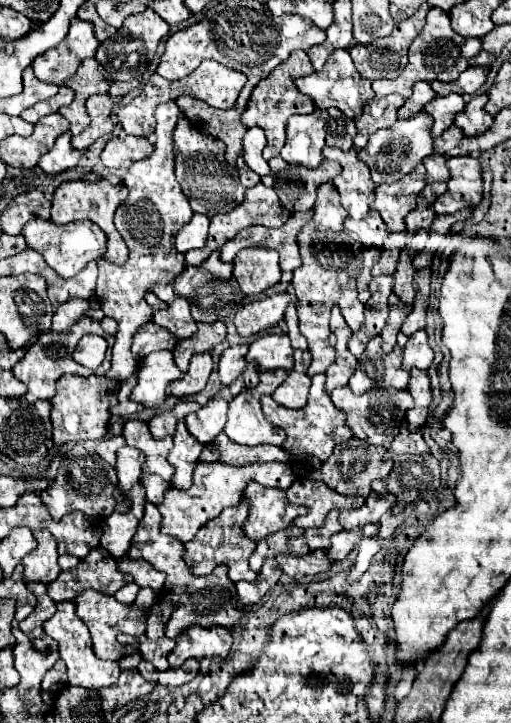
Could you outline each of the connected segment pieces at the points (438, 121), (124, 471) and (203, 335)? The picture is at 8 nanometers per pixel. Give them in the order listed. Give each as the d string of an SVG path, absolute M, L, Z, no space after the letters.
M449 94L449 96L435 96L431 102L427 102L425 112L429 112L435 120L433 128L431 128L431 136L439 136L445 128L449 128L453 124L455 114L459 114L465 106L465 100L461 94Z
M123 446L117 450L117 462L115 462L115 470L117 470L117 478L119 478L119 488L127 490L127 494L131 494L131 498L135 498L135 506L131 508L131 514L137 518L139 512L143 512L143 490L135 490L135 482L139 482L141 478L141 466L143 466L145 458L143 454L139 454L139 450L131 448L131 446Z
M199 322L197 324L197 332L193 334L193 338L187 338L183 342L177 342L173 354L175 354L175 362L177 366L187 372L189 368L189 358L193 354L199 354L199 352L209 352L213 350L219 342L225 340L227 336L227 328L223 322L213 322L213 324L205 324L205 322Z

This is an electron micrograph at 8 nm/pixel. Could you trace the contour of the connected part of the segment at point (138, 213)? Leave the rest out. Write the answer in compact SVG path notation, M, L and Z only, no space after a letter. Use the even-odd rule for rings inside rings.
M165 102L157 106L155 150L143 162L135 162L135 166L131 166L125 174L123 182L129 190L129 196L115 212L115 226L129 248L127 264L113 266L109 262L99 262L99 280L95 296L105 316L117 322L113 362L105 376L119 384L123 384L137 370L137 360L131 354L131 338L145 322L151 320L153 314L153 308L143 298L145 290L155 284L173 284L175 276L185 268L185 256L177 252L175 236L179 229L193 218L193 212L189 208L187 196L181 192L181 186L173 174L173 128L179 120L179 114L181 112L175 102ZM147 204L165 204L165 216L147 216L147 210L151 214L151 206L147 208Z

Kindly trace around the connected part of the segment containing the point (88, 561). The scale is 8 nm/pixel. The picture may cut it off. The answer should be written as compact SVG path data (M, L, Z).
M95 548L85 560L81 560L77 568L63 570L59 578L47 586L47 594L55 602L73 600L89 588L113 596L129 582L133 582L133 578L119 572L117 562L111 558L111 554L103 548Z

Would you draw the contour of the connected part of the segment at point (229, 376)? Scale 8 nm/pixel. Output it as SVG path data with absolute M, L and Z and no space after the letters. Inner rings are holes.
M231 346L221 354L219 362L219 380L223 386L229 386L233 380L243 378L245 388L253 388L259 382L259 372L245 362L247 346Z

